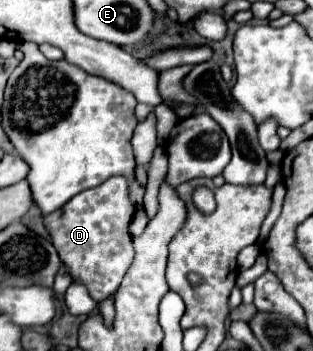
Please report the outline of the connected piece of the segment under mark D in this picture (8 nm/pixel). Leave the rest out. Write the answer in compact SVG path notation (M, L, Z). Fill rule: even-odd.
M110 176L100 186L76 194L62 210L44 218L44 226L50 232L52 244L58 250L62 264L68 268L72 282L86 286L96 302L102 302L116 292L134 258L132 236L128 232L132 216L134 206L128 200L126 178Z

